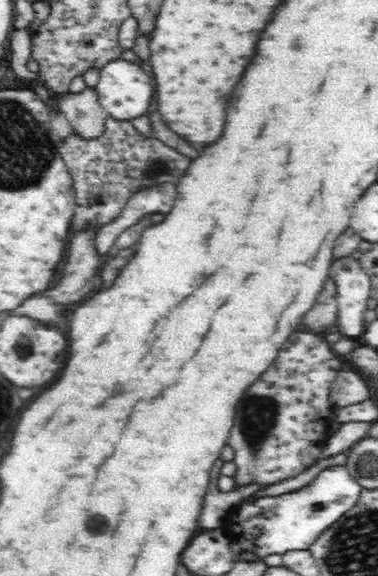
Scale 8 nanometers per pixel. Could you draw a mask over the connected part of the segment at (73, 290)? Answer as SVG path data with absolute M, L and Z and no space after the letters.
M96 230L80 231L73 236L60 282L36 296L48 296L56 304L74 304L84 302L90 292L97 291L94 288L99 288L98 274L105 258L94 249L94 234Z

